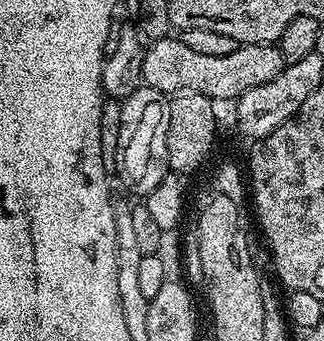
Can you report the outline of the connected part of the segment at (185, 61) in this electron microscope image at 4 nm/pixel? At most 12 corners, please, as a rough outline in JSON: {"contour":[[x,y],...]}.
{"contour":[[176,36],[145,50],[142,82],[220,103],[279,75],[276,44],[199,55]]}

